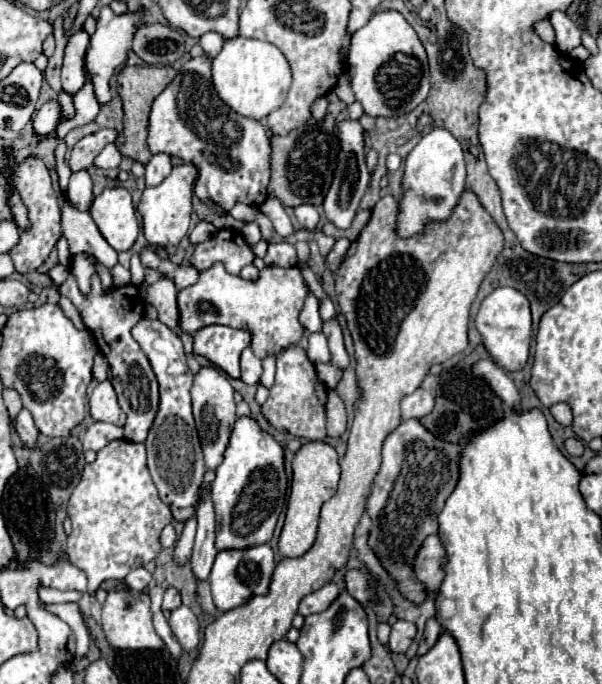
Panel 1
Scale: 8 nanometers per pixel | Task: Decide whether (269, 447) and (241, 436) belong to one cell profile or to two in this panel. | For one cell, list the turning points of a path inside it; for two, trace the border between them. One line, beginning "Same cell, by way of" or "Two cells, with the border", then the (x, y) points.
Same cell, by way of (269, 455)

